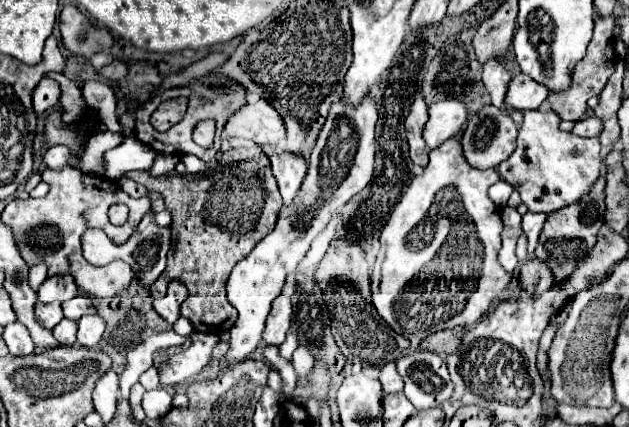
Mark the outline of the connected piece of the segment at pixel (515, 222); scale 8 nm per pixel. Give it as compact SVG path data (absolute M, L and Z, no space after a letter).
M506 206L501 212L501 219L504 226L521 227L522 216L515 208Z

